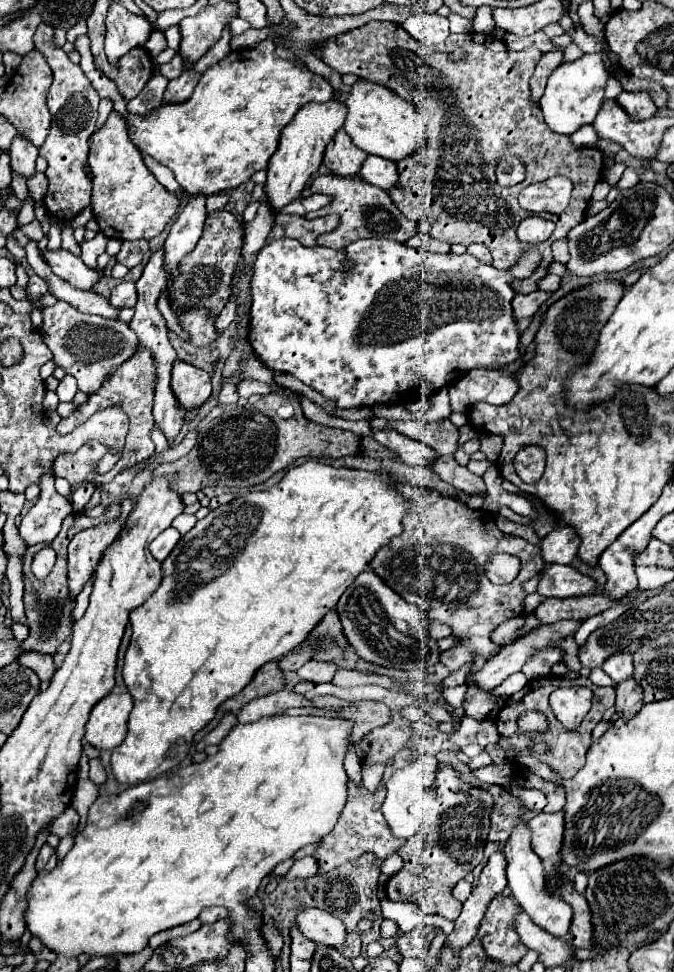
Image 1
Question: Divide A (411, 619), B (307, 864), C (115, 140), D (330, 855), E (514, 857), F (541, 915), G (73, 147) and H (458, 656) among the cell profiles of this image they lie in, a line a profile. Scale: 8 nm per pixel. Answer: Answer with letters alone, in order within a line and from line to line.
A
B
C
D
E F
G
H

